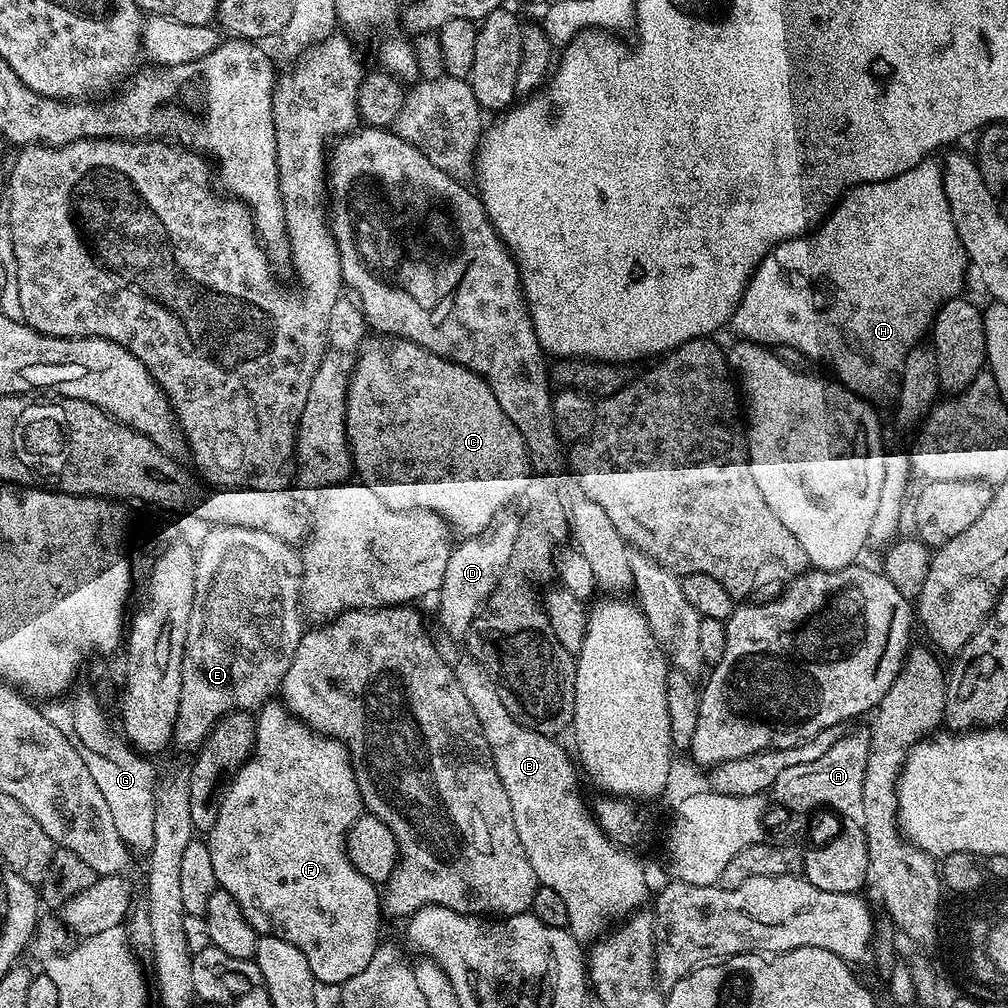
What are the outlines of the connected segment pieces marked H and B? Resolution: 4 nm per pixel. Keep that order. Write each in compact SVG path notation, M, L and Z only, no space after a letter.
M929 158L906 170L906 174L898 174L889 180L879 180L869 184L860 184L857 188L849 188L832 211L824 217L822 223L815 230L796 236L792 240L784 240L781 244L771 248L764 255L764 261L752 273L748 280L744 293L740 298L740 304L736 307L730 319L730 328L737 332L737 337L751 340L765 346L777 346L785 344L784 349L779 349L778 355L785 364L799 365L801 352L812 360L821 360L826 367L832 368L831 375L844 387L852 389L857 394L865 397L880 396L888 387L893 387L894 377L904 366L906 354L912 348L921 343L920 335L927 333L930 321L936 315L937 309L947 300L959 297L964 291L964 268L966 269L966 257L960 247L960 239L954 226L954 218L950 214L950 206L946 202L946 190L944 189L944 174L939 163Z
M452 638L443 639L435 641L436 648L440 651L440 657L452 665L452 673L458 678L458 686L462 686L462 694L466 694L470 706L474 706L474 715L478 717L478 726L482 726L482 734L486 734L486 746L490 746L492 751L498 778L502 778L502 786L506 786L510 810L514 810L514 827L518 829L518 839L522 841L522 850L526 850L526 858L530 858L530 866L534 866L537 881L545 888L558 890L562 902L566 902L567 929L572 937L581 942L595 941L604 935L613 922L623 921L637 910L643 909L647 900L649 903L648 876L644 873L639 858L632 853L635 851L612 841L596 823L589 805L588 808L584 805L579 792L580 780L576 777L578 768L570 752L568 757L567 750L556 744L560 742L553 737L543 736L538 730L528 728L514 719L510 710L502 706L502 698L498 698L498 690L484 667L471 656L462 655L462 652L460 660L460 652L456 649L457 641Z

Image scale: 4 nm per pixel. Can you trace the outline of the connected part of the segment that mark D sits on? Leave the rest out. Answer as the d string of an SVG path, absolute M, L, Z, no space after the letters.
M512 510L502 511L483 534L461 539L453 547L450 562L446 562L446 578L442 578L438 593L440 624L449 637L460 638L468 633L474 618L498 586L506 562L510 562L510 553L514 551L514 538L518 538L520 522L521 517L515 516Z

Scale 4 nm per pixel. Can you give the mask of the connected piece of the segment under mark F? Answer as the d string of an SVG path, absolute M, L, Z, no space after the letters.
M269 702L260 705L255 713L256 741L248 759L241 764L237 772L232 773L219 797L218 818L214 826L206 834L206 843L210 850L210 859L214 865L214 878L217 885L226 890L238 902L242 914L246 914L246 922L254 926L260 936L277 936L282 942L290 942L290 946L298 946L302 954L306 954L306 962L310 962L310 970L316 981L326 984L343 985L348 979L360 974L369 965L377 947L382 943L380 937L380 920L382 921L382 892L348 861L346 837L354 826L354 822L365 811L364 800L360 797L360 787L356 775L348 759L348 747L340 740L330 736L322 736L303 724L297 716L293 716L283 703Z

